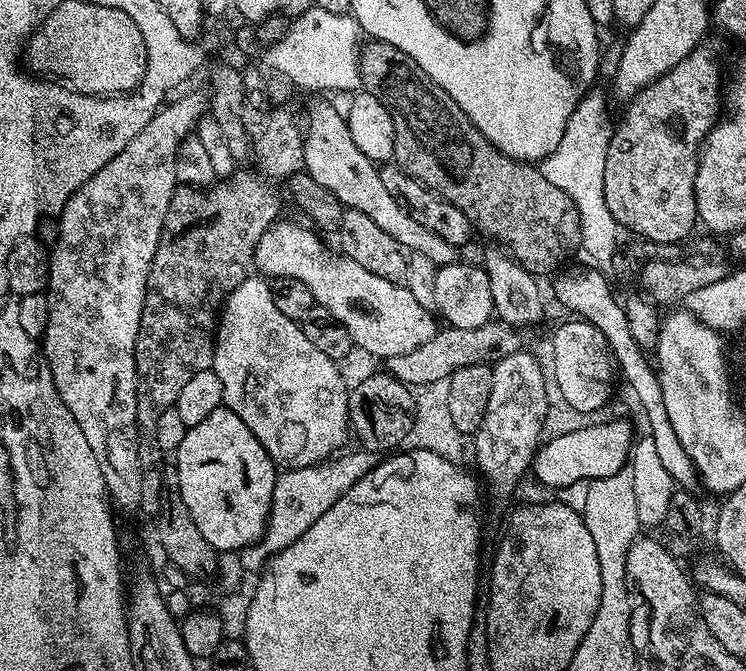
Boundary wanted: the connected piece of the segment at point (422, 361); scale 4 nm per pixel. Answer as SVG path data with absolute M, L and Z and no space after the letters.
M491 320L480 327L462 330L451 326L443 327L430 342L416 347L409 354L392 355L385 359L384 365L389 375L411 388L421 388L436 381L448 379L454 370L462 366L481 363L497 363L512 355L516 348L512 344L512 335L518 332L516 326L499 320Z

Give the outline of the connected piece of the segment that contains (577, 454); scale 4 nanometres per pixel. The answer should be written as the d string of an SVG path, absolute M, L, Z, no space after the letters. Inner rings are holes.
M624 420L609 424L588 424L573 432L564 432L553 440L545 439L536 449L532 460L531 475L536 475L548 488L568 488L571 484L610 478L610 474L625 471L634 451L632 428ZM584 480L584 481L583 481Z

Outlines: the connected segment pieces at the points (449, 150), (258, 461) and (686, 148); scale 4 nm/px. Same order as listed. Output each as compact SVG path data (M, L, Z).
M369 39L361 49L360 83L363 91L374 94L374 98L390 110L390 118L394 118L394 163L397 167L456 206L477 233L485 232L492 239L490 241L505 249L533 276L543 278L547 272L555 273L568 264L568 255L581 247L579 214L574 202L548 182L539 167L510 158L495 148L476 129L474 122L470 122L458 102L454 102L438 82L431 80L414 58L381 40Z
M216 408L198 426L187 429L174 459L182 502L211 548L220 554L236 554L263 535L271 514L278 466L234 410Z
M697 48L682 58L678 66L659 76L653 84L646 85L625 107L628 109L620 125L615 125L611 133L605 164L606 206L621 229L629 228L645 236L645 241L654 244L679 244L687 241L693 235L692 227L698 224L694 178L700 161L700 149L722 112L720 68L706 48Z

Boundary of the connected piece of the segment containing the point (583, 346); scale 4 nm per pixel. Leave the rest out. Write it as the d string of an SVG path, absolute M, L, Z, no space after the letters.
M568 318L565 324L560 324L556 328L556 333L552 336L552 372L556 375L556 388L560 391L560 396L573 408L576 412L596 412L608 399L612 396L612 383L618 380L618 367L616 361L613 359L611 349L608 347L607 338L605 338L603 331L596 326L591 319L588 318Z

